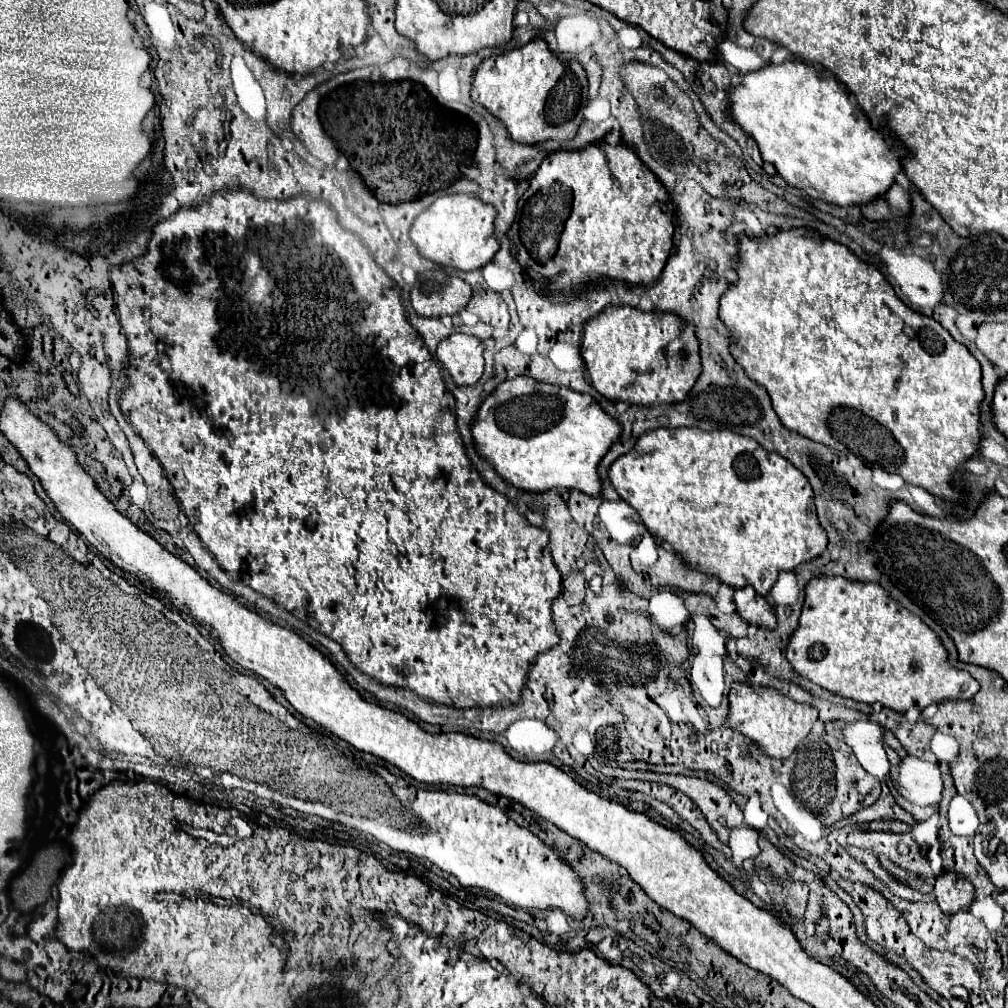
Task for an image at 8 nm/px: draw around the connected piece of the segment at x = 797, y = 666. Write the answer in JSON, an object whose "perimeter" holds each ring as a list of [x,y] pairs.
{"perimeter":[[[822,576],[808,582],[800,624],[790,638],[786,656],[798,674],[822,688],[866,704],[874,704],[878,700],[882,706],[902,714],[910,708],[924,710],[930,704],[972,698],[980,690],[980,684],[966,670],[958,670],[948,662],[948,650],[944,648],[940,636],[928,628],[920,616],[890,598],[880,584],[856,582],[844,576]]]}

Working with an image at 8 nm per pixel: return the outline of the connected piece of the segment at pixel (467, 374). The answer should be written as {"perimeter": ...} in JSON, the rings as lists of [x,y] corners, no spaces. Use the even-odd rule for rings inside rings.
{"perimeter":[[[452,334],[440,342],[436,358],[446,366],[456,384],[476,384],[484,372],[482,340],[468,334]]]}

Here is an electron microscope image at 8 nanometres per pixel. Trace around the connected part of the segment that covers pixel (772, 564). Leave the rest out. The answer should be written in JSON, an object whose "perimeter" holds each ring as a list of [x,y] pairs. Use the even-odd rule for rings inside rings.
{"perimeter":[[[654,428],[644,432],[636,446],[610,466],[612,486],[640,514],[646,530],[670,544],[686,566],[716,576],[732,588],[754,586],[764,596],[780,570],[792,570],[820,556],[828,538],[816,518],[814,492],[806,476],[784,456],[764,450],[748,436],[730,430],[706,432],[700,428]]]}

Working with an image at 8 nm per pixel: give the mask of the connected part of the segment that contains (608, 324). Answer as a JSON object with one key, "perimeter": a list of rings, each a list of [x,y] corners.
{"perimeter":[[[608,306],[588,322],[584,322],[582,358],[590,372],[592,386],[608,400],[630,404],[676,404],[686,398],[696,378],[702,372],[700,364],[700,338],[694,324],[684,322],[672,312],[644,312],[632,306]]]}

